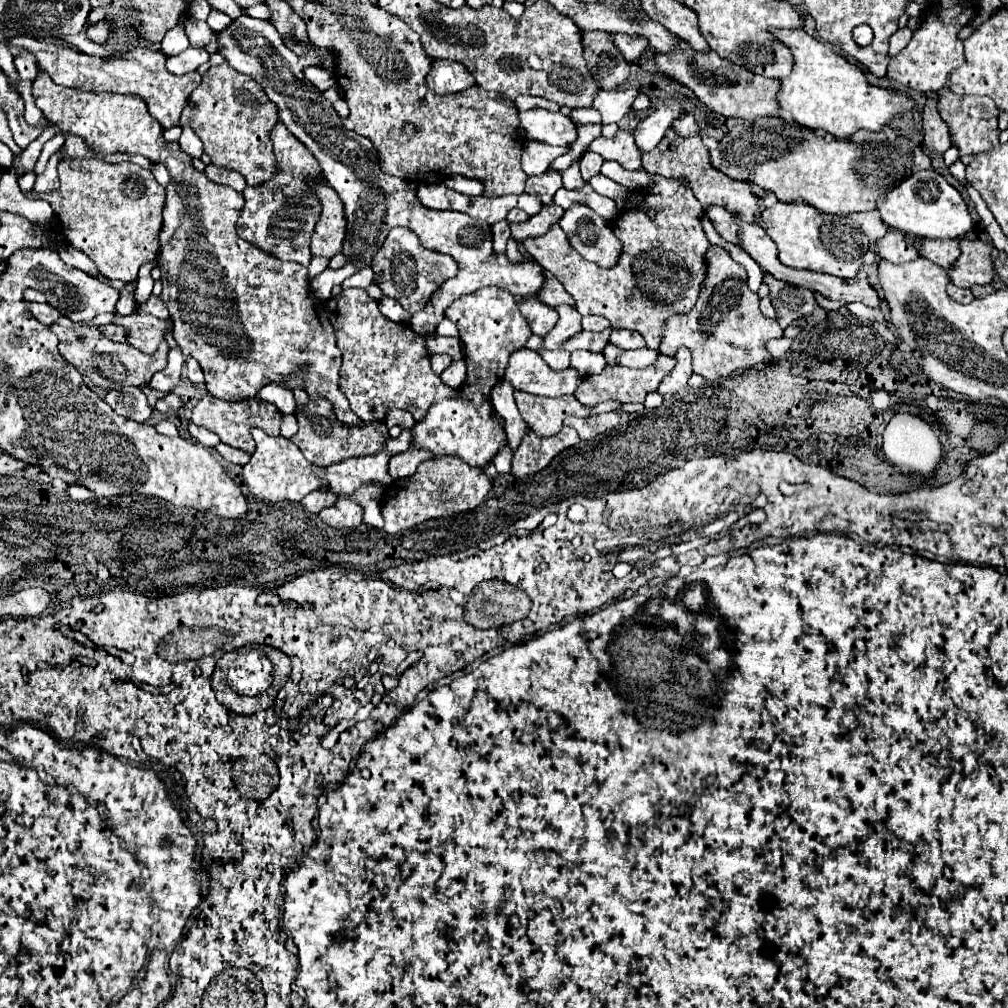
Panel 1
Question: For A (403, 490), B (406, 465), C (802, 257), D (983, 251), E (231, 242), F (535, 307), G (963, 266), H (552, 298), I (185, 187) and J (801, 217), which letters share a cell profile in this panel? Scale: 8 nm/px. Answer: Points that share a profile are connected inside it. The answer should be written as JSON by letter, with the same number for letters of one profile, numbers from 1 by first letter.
{"A":1,"B":2,"C":3,"D":4,"E":5,"F":6,"G":4,"H":7,"I":5,"J":3}

